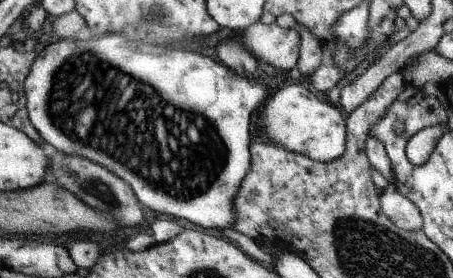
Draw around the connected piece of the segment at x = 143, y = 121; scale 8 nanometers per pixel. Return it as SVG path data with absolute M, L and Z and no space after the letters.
M106 33L97 37L92 37L89 35L86 36L76 36L73 39L60 39L54 43L46 43L42 45L42 50L35 55L35 59L29 68L29 72L25 77L24 81L24 93L20 100L21 109L26 110L28 120L32 123L32 126L35 128L36 132L41 136L44 142L51 144L57 151L63 152L64 154L75 154L84 158L87 158L89 161L101 164L105 166L111 173L114 173L116 176L119 176L124 182L128 183L128 186L132 189L134 196L138 199L138 202L145 208L150 208L154 212L161 212L162 214L168 214L168 216L174 216L175 219L186 220L194 226L202 226L202 228L216 228L220 230L222 228L233 229L233 225L237 220L235 215L235 197L239 191L242 179L246 176L246 173L250 170L250 116L252 112L260 109L260 105L264 101L265 96L265 87L257 82L258 78L248 79L246 76L239 74L234 74L233 70L230 70L228 67L222 65L222 63L216 63L214 60L208 58L208 56L201 56L199 53L187 52L186 50L181 50L176 44L170 46L162 45L149 45L146 43L138 43L133 40L128 40L124 35L120 33Z

